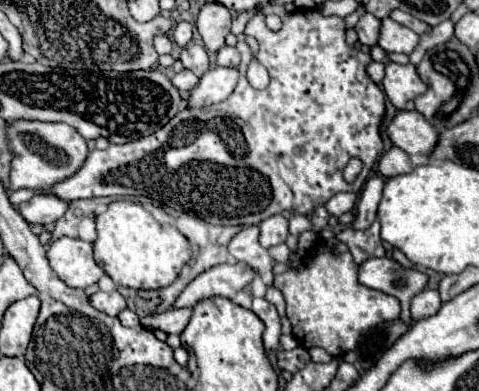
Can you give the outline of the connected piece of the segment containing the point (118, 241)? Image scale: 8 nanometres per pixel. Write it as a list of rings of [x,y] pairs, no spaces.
[[[114,201],[96,217],[98,239],[94,243],[96,263],[122,287],[162,289],[174,283],[180,269],[190,261],[190,243],[174,223],[156,221],[140,203]]]

